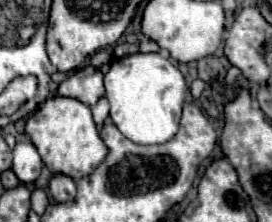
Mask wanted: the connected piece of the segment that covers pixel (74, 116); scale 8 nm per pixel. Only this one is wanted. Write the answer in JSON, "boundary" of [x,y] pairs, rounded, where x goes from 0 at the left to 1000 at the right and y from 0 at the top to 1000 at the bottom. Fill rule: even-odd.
{"boundary":[[[199,428],[162,455],[154,482],[96,545],[96,608],[140,671],[162,743],[191,779],[235,779],[272,815],[294,815],[309,788],[331,788],[397,698],[397,662],[360,608],[331,482],[287,446]]]}

